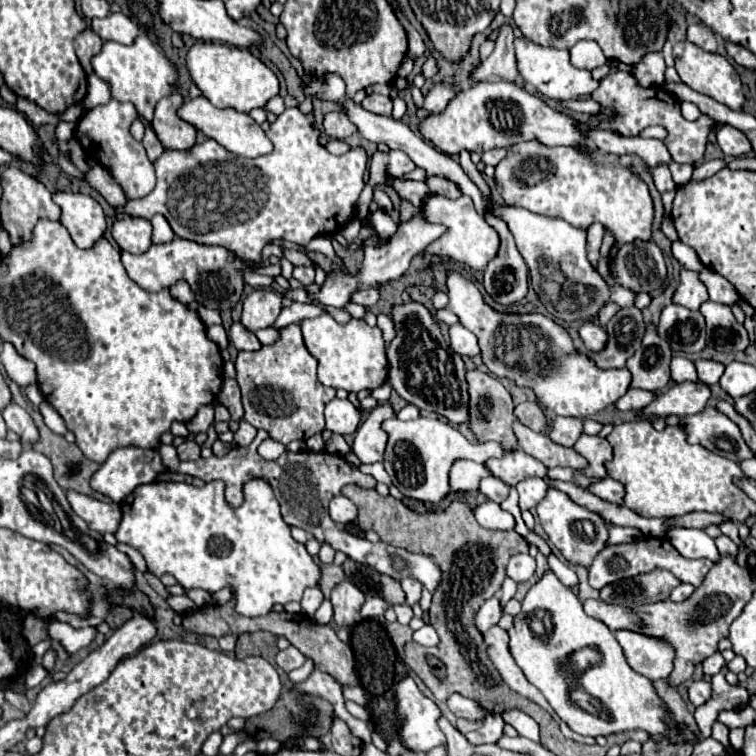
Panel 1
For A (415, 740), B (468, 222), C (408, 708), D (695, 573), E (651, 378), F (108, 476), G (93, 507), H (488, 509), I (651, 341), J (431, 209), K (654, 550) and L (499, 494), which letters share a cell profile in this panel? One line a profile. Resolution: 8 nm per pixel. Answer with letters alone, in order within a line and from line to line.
A C
B J
D K
E I
F
G
H
L

